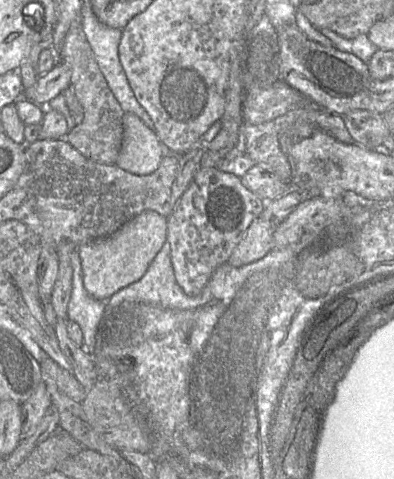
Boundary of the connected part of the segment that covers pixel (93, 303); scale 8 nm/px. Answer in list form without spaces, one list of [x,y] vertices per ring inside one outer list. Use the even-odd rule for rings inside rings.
[[[78,251],[71,255],[71,264],[73,268],[72,293],[67,310],[67,320],[76,322],[80,328],[86,332],[87,341],[84,343],[85,351],[93,356],[94,347],[91,332],[99,325],[105,309],[105,301],[93,298],[85,289],[83,284],[83,271],[81,259]]]

